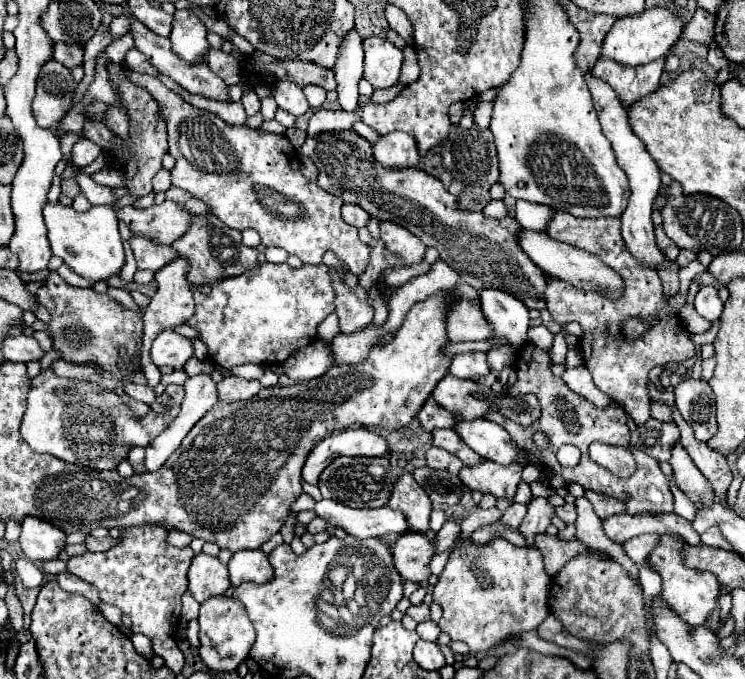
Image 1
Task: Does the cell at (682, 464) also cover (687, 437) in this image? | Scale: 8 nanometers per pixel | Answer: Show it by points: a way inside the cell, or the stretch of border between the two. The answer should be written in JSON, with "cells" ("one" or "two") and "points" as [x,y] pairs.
{"cells":"two","points":[[679,442],[692,458],[699,472],[710,482],[716,499]]}

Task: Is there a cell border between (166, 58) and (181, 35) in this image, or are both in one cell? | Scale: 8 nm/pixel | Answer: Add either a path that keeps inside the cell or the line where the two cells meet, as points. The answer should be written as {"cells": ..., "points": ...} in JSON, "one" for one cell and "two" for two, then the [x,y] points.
{"cells":"two","points":[[169,36],[174,53],[177,53],[182,59],[184,59],[184,61],[187,61],[188,63],[197,64],[198,61],[205,60]]}

